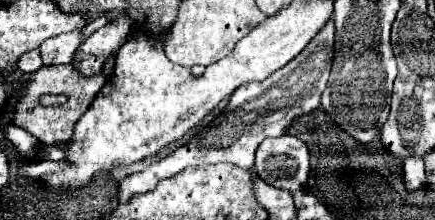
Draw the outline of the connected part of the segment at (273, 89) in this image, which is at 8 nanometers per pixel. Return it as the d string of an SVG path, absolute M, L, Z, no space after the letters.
M333 18L321 28L321 32L311 40L309 46L305 46L305 52L297 56L297 60L289 62L281 72L273 72L263 82L251 82L241 88L237 88L223 110L197 138L193 138L189 144L173 150L169 156L153 162L143 172L127 176L119 184L119 202L125 204L137 194L151 192L153 186L157 186L159 180L171 178L177 172L185 170L187 166L199 166L199 164L217 164L217 162L229 162L241 168L251 168L255 160L255 150L261 140L269 136L281 136L287 132L287 128L303 114L313 112L319 108L321 94L329 80L331 60L333 60L333 44L335 44L335 24Z

